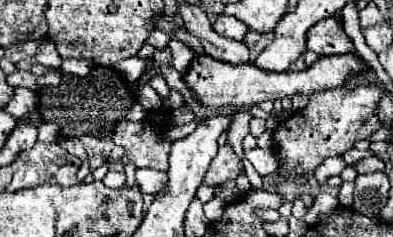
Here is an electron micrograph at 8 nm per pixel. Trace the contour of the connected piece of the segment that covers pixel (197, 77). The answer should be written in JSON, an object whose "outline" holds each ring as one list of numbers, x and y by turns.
{"outline":[[343,53,343,55,331,55,331,57,321,57,319,63,313,63,311,67,303,71,285,71,285,73,269,73,261,71,259,67,253,67,249,63,245,65,231,65,223,63,217,59,211,59,209,55,195,57,187,71,183,73,185,85,197,95,197,101,205,107,229,106,236,110,245,110,251,116,261,119,268,119,269,114,259,108,259,103,263,101,277,101,293,95,311,95,315,91,325,91,325,89,337,89,343,87,343,79,351,75,351,71,369,71,371,67,355,53]]}

